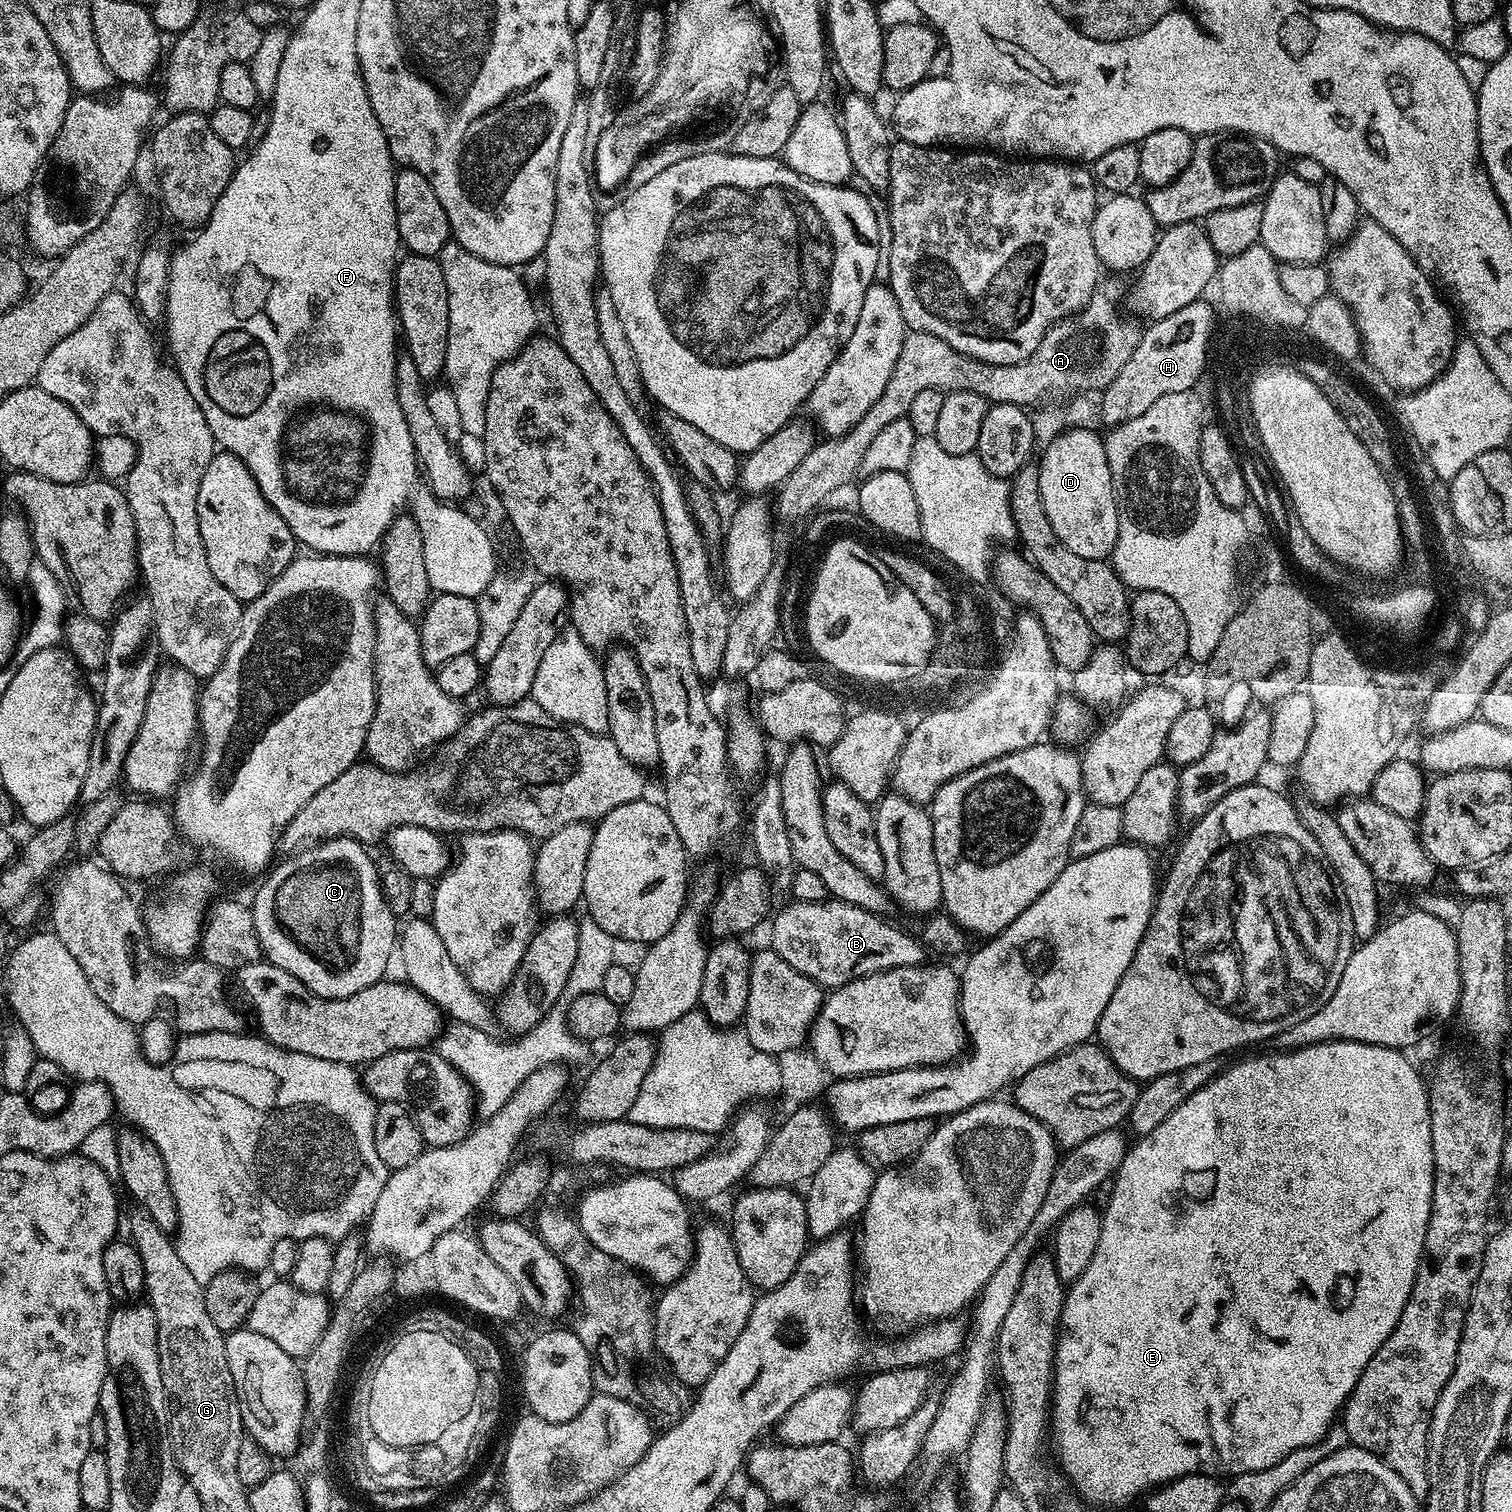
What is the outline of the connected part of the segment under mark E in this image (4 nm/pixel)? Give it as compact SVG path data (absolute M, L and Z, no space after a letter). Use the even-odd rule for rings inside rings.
M1327 1040L1309 1048L1272 1050L1269 1056L1240 1060L1237 1064L1230 1065L1225 1072L1224 1069L1217 1071L1211 1082L1202 1086L1202 1090L1194 1090L1194 1094L1190 1094L1190 1098L1186 1098L1182 1106L1173 1110L1170 1118L1166 1118L1166 1122L1162 1122L1158 1130L1139 1137L1129 1147L1114 1173L1114 1194L1108 1205L1102 1209L1102 1238L1098 1238L1094 1258L1090 1258L1090 1266L1082 1270L1079 1278L1073 1284L1067 1285L1060 1319L1060 1335L1056 1337L1056 1367L1050 1401L1050 1440L1053 1445L1056 1443L1055 1459L1059 1467L1089 1505L1128 1504L1139 1492L1147 1494L1162 1484L1169 1484L1171 1480L1199 1472L1203 1476L1231 1478L1254 1470L1266 1470L1266 1466L1282 1462L1286 1454L1318 1442L1329 1428L1333 1427L1335 1420L1332 1419L1341 1415L1344 1405L1348 1403L1348 1395L1354 1390L1362 1370L1366 1370L1366 1362L1374 1358L1378 1346L1382 1346L1382 1342L1390 1338L1394 1326L1398 1326L1398 1318L1402 1318L1402 1310L1410 1298L1410 1290L1414 1290L1414 1282L1420 1269L1420 1259L1426 1242L1426 1226L1430 1226L1430 1210L1434 1198L1434 1146L1430 1138L1432 1119L1428 1090L1426 1080L1420 1077L1419 1070L1404 1056L1407 1055L1398 1048L1349 1040Z

